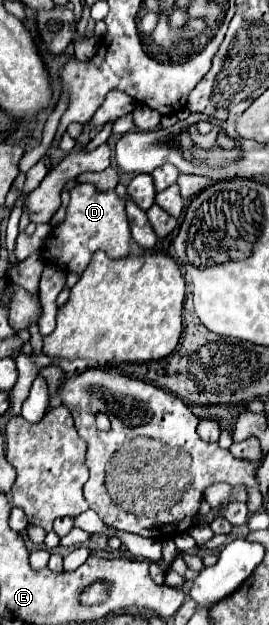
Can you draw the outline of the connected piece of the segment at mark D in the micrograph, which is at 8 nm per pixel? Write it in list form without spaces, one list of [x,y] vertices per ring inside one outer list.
[[[77,184],[69,190],[69,204],[65,218],[47,236],[41,258],[47,264],[57,266],[63,272],[83,274],[93,252],[103,250],[109,258],[127,258],[131,244],[131,230],[125,214],[125,198],[119,198],[115,190],[99,192],[95,184]]]

